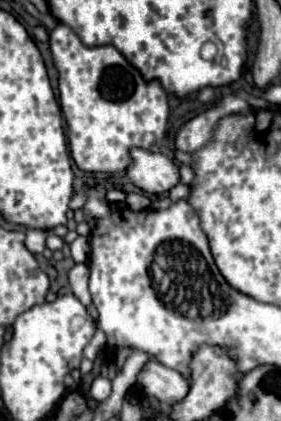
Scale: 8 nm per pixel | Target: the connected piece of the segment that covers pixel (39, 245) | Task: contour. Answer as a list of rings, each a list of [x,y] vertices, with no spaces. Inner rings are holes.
[[[27,230],[27,240],[25,246],[33,252],[33,254],[41,254],[45,250],[45,238],[47,238],[47,230]]]

